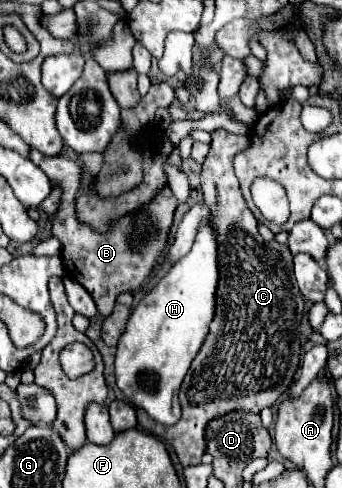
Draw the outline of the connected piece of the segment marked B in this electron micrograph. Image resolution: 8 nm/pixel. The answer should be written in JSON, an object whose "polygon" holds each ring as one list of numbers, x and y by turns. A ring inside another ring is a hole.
{"polygon":[[31,151,31,161,41,167,41,171,51,179,51,187,61,189,59,209,53,215,53,235,63,243,61,259,65,275,79,281,89,295,93,297,99,313,103,317,113,313,115,301,123,291,135,291,153,271,157,259,167,251,167,235,173,223,173,213,179,205,169,185,165,185,155,197,145,203,141,209,129,213,127,217,111,221,105,233,97,233,87,223,75,217,75,195,81,185,83,167,77,161,71,161,63,155,45,157,39,151]]}

